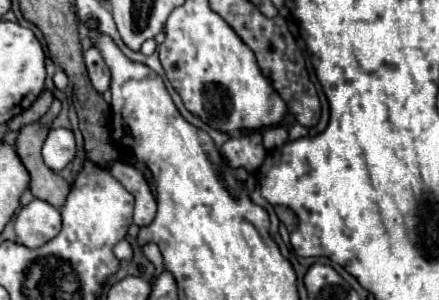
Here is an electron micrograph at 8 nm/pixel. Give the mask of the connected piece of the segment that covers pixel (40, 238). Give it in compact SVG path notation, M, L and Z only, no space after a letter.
M34 198L30 204L22 206L16 216L18 242L28 248L42 246L60 232L60 222L60 212L54 206Z

